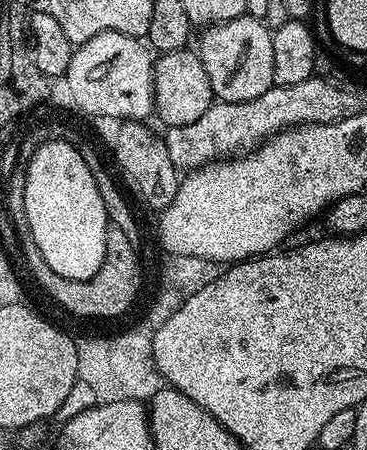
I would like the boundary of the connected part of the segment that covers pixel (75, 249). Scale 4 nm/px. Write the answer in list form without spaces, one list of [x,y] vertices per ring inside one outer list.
[[[51,140],[41,144],[29,161],[28,172],[25,173],[24,211],[29,221],[29,229],[33,233],[33,241],[37,249],[41,249],[41,257],[49,264],[53,273],[61,273],[61,277],[73,281],[91,279],[101,269],[105,261],[105,241],[107,240],[108,220],[105,203],[94,181],[93,167],[83,156],[83,151],[76,145],[63,140]]]

